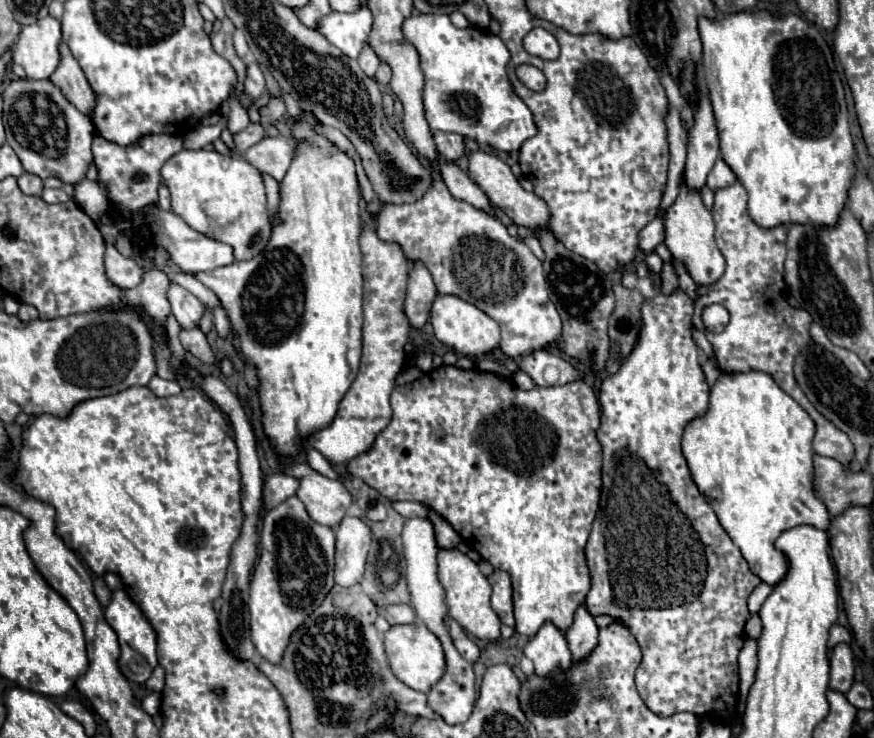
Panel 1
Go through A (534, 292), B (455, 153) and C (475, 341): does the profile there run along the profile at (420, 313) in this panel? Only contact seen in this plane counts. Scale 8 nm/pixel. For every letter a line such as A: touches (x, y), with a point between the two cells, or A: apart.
A: touches (429, 272)
B: apart
C: touches (431, 307)

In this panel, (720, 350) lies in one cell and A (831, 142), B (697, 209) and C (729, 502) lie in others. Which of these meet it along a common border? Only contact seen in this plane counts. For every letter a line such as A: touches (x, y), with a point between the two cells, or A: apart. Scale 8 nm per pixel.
A: touches (749, 213)
B: touches (717, 248)
C: touches (787, 394)

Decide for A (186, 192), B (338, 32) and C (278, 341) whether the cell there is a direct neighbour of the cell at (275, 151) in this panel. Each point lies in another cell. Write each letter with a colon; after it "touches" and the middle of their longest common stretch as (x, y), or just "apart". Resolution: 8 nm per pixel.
A: touches (251, 164)
B: apart
C: touches (291, 163)

